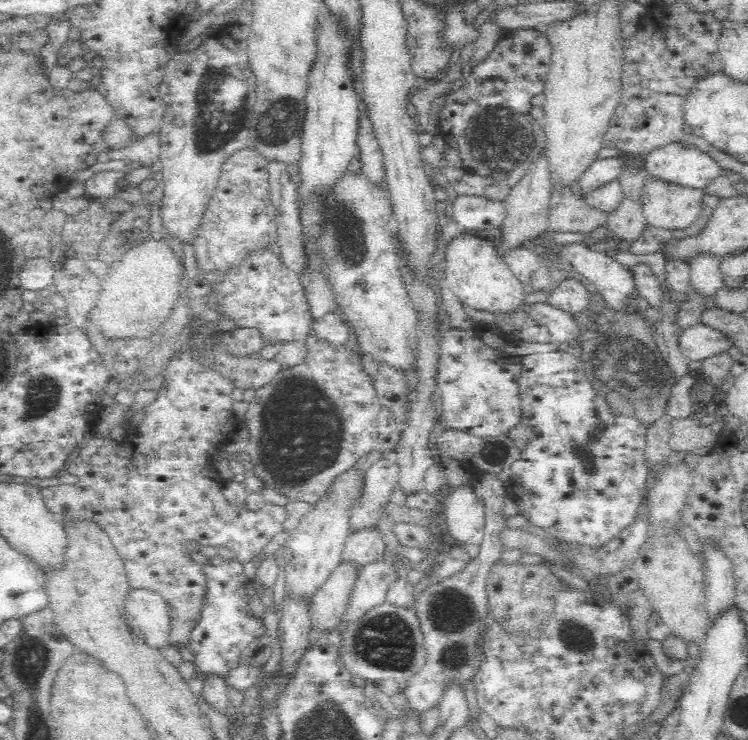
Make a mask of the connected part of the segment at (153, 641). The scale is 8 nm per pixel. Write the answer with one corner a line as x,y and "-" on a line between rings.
130,589
124,600
128,624
147,646
167,644
170,632
168,607
163,597
148,589

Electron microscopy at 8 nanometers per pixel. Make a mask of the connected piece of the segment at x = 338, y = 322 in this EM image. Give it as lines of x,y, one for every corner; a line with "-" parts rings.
335,311
315,318
308,336
316,341
328,342
331,346
345,346
352,342
350,329

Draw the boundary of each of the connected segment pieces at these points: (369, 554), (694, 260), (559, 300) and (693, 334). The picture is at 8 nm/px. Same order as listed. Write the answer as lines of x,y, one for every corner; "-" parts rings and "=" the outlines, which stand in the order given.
378,530
356,532
356,536
352,532
352,536
346,540
342,560
356,567
372,562
385,553
384,543
384,537
=
698,251
694,256
688,257
686,262
690,267
691,286
696,287
698,291
712,296
713,292
723,284
721,258
718,255
=
567,277
550,292
545,302
566,310
572,316
582,318
583,308
591,301
591,294
586,282
=
699,323
684,327
679,336
681,354
693,366
697,366
708,356
726,352
731,346
718,331
706,328

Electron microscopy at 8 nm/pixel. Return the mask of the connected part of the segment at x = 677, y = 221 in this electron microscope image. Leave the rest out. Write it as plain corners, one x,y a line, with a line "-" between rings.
648,172
643,176
639,188
641,198
641,211
646,217
646,222
652,226
668,230
688,228
696,221
702,210
703,192
699,188
684,186
660,179

